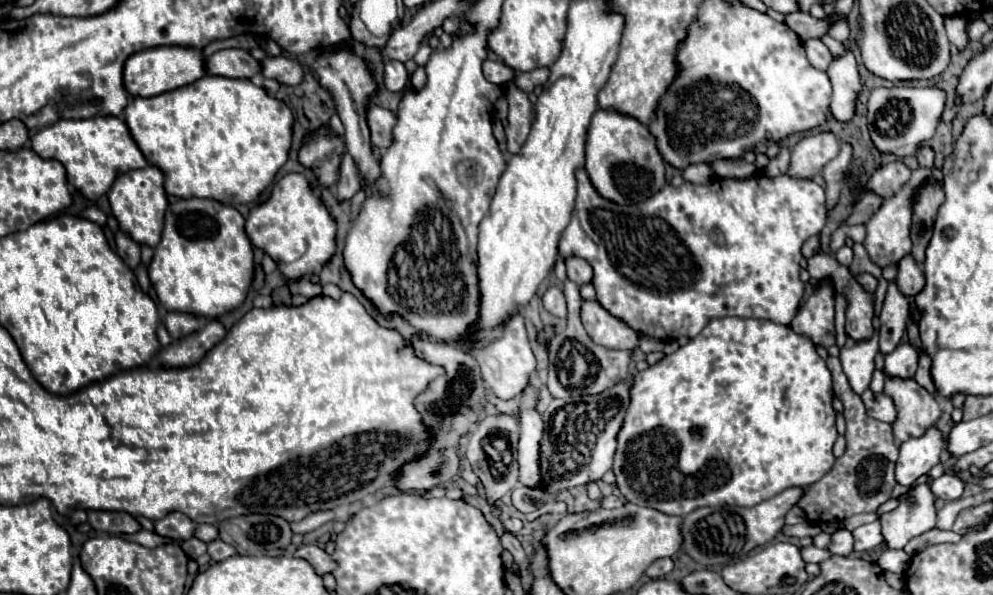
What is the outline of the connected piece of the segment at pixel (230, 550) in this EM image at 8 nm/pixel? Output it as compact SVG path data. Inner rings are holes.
M215 539L215 541L211 541L211 543L207 545L207 553L211 555L213 561L223 561L223 559L227 559L227 557L233 557L237 551L235 551L235 547L227 545L225 541Z

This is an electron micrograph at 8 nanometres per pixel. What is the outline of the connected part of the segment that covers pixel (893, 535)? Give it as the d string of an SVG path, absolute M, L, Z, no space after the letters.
M929 483L913 485L905 495L899 495L899 505L879 517L887 547L903 549L909 539L935 527L935 495Z

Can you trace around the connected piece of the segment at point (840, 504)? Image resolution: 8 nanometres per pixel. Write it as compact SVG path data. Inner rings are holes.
M837 357L827 359L827 369L833 375L833 391L835 397L841 399L845 411L845 421L847 421L847 449L845 453L835 461L833 469L823 475L823 479L815 481L813 485L807 487L805 495L799 501L799 507L805 511L809 521L815 521L817 525L829 523L833 519L847 519L857 513L875 513L881 503L891 499L893 487L895 487L895 463L899 449L893 441L893 429L889 423L871 419L865 413L865 405L857 393L847 383L847 377L843 375L841 363Z

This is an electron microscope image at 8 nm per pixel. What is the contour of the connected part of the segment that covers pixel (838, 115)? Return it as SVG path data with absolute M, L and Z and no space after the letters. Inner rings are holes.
M847 51L845 57L835 59L827 75L833 85L833 95L831 95L831 113L839 121L849 121L855 111L855 97L861 91L861 79L857 71L857 63L851 51Z

